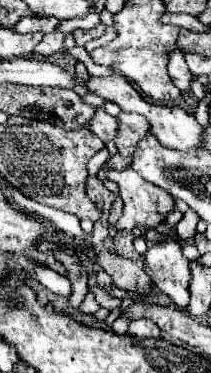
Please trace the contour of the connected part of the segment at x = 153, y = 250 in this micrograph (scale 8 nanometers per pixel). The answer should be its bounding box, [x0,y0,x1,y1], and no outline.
[144,236,190,310]

